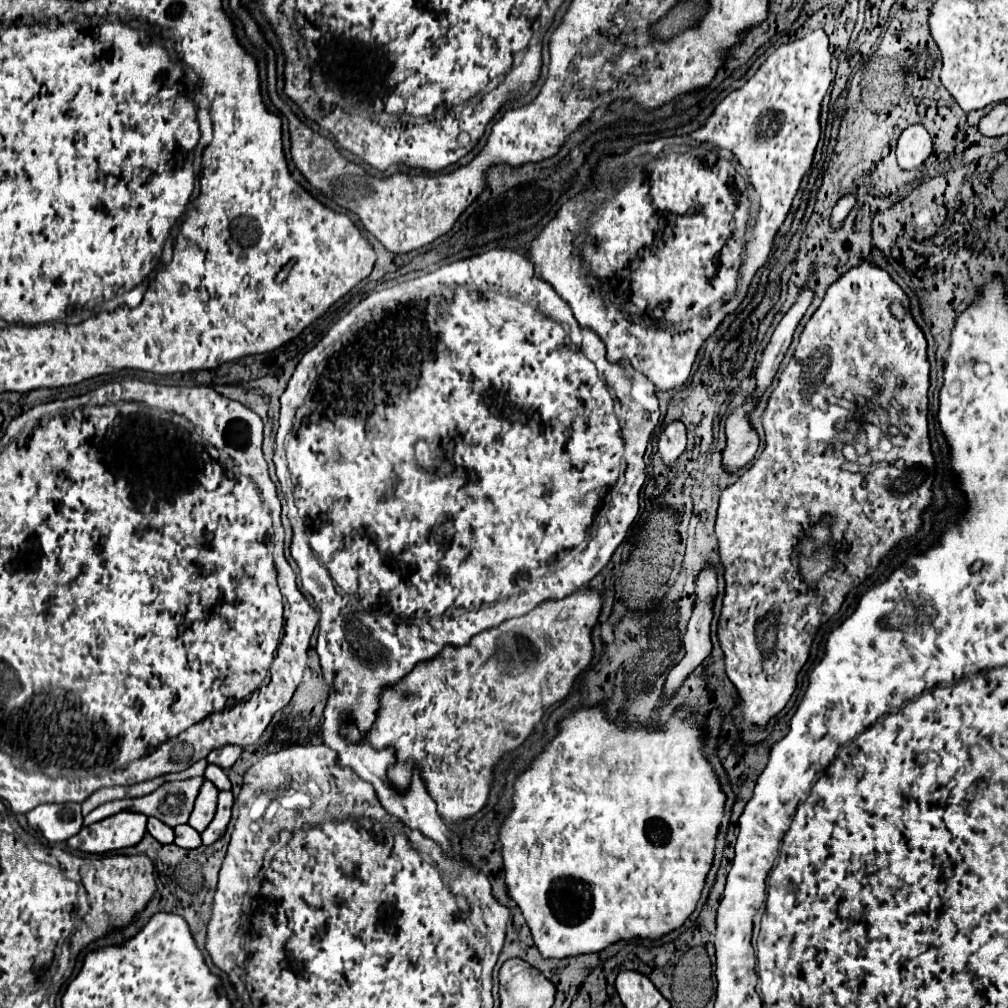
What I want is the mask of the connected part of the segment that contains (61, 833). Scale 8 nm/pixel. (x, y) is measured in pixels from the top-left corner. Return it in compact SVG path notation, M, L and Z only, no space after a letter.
M40 804L26 814L28 826L38 830L50 844L66 842L82 828L80 804Z

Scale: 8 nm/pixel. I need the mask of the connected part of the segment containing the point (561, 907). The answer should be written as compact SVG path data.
M686 704L676 708L674 718L666 724L664 730L658 732L624 732L616 726L608 724L600 706L578 710L570 714L562 724L558 736L546 746L546 750L532 762L532 766L516 780L514 784L514 806L510 810L510 816L504 820L500 828L500 842L502 842L502 856L504 856L504 868L506 868L506 884L510 898L520 906L534 942L544 958L564 958L574 954L586 954L586 952L600 952L606 946L610 946L616 940L630 940L634 936L640 938L660 938L668 934L670 930L676 930L684 924L684 920L694 912L696 902L700 898L706 874L712 866L714 858L714 842L716 842L716 830L722 822L724 812L724 792L720 790L720 784L714 776L712 766L704 760L700 752L700 736L702 736L704 722L692 718L692 712Z

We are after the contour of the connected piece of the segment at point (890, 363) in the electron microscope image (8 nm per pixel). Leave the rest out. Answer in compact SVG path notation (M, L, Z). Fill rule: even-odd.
M864 262L856 268L850 268L836 280L820 308L808 320L796 352L790 364L778 378L778 386L768 398L768 406L762 414L762 426L766 432L766 448L758 460L726 490L720 494L720 506L716 516L716 538L718 554L724 566L725 595L722 612L718 620L718 640L726 660L726 674L736 686L744 706L742 716L746 724L766 728L768 720L774 718L790 700L796 690L796 676L806 664L812 648L814 634L824 616L838 606L842 606L850 588L864 582L876 568L882 558L904 538L912 538L922 528L922 514L934 502L934 476L936 476L936 458L932 454L930 434L928 434L928 388L930 388L930 362L926 354L926 338L916 320L910 314L908 294L892 280L892 276L876 266L874 262ZM824 390L852 390L854 396L864 396L874 406L884 408L890 414L892 426L898 426L902 434L894 438L894 444L900 448L894 450L896 458L906 462L904 470L894 472L890 468L882 470L852 470L844 466L844 460L830 460L828 450L822 442L808 440L808 424L804 418L806 408L818 404L816 398L824 398ZM822 516L834 516L836 526L832 528L836 548L850 544L848 556L838 556L846 570L834 566L826 572L824 580L818 584L816 592L804 594L804 582L796 574L796 564L803 549L792 551L802 537L810 537L810 529ZM826 580L832 586L842 588L824 588Z

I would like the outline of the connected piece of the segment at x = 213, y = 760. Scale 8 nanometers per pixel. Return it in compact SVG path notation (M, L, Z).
M228 744L228 746L224 746L224 748L212 750L206 760L208 760L210 764L216 764L216 766L228 770L230 766L234 766L234 762L240 758L240 754L242 754L242 748L240 748L240 746Z

